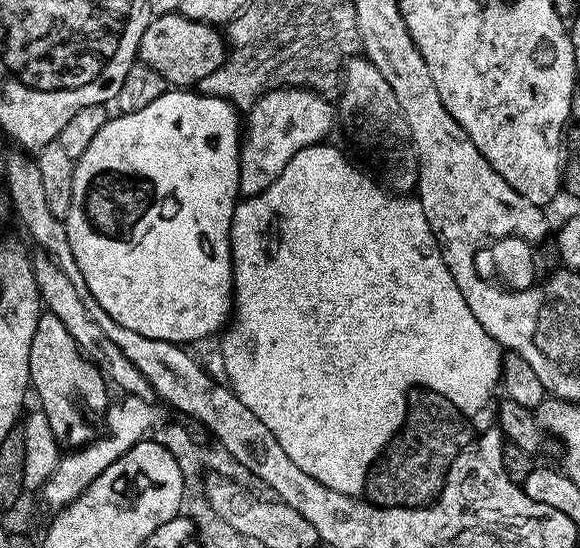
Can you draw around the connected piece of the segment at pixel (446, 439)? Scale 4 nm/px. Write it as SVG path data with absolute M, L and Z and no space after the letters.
M422 388L412 390L407 395L407 415L402 430L396 432L369 468L363 489L366 501L374 506L389 508L426 505L423 484L433 484L433 476L437 474L433 462L433 446L461 444L461 448L457 448L457 453L461 453L473 437L473 429L467 422L470 422L468 415L460 412L445 396Z

